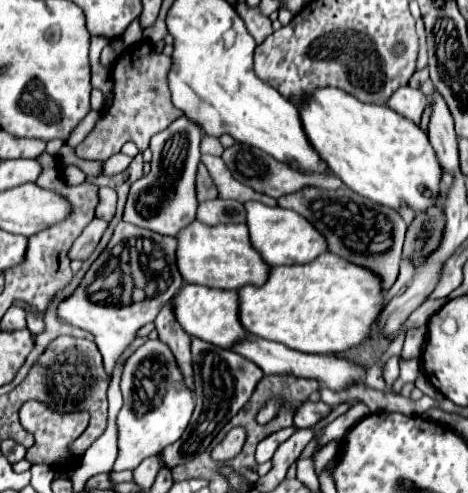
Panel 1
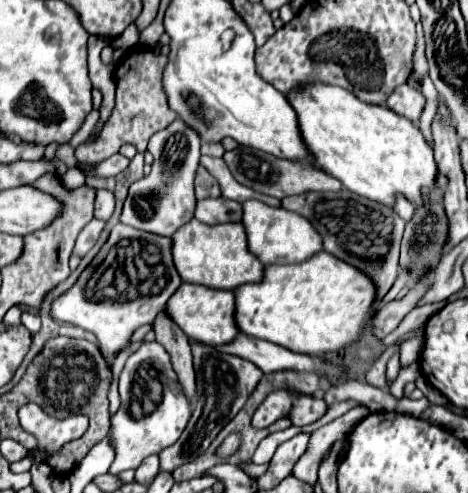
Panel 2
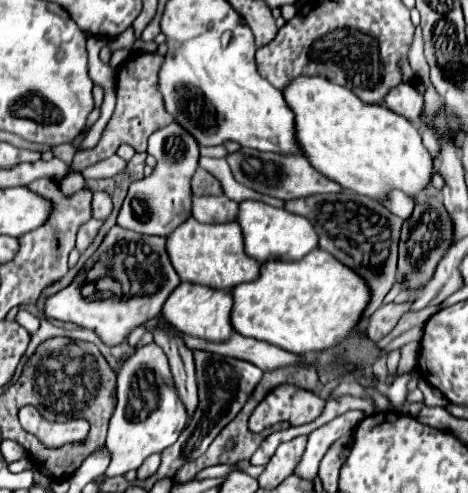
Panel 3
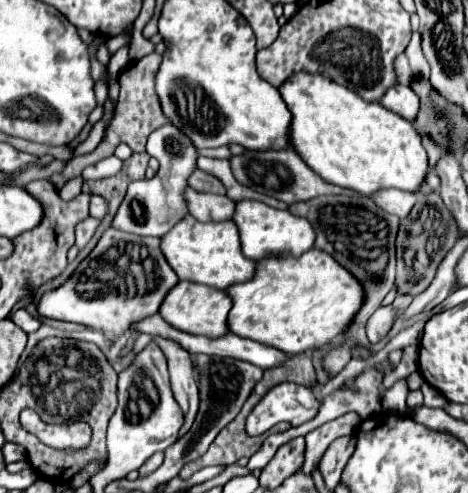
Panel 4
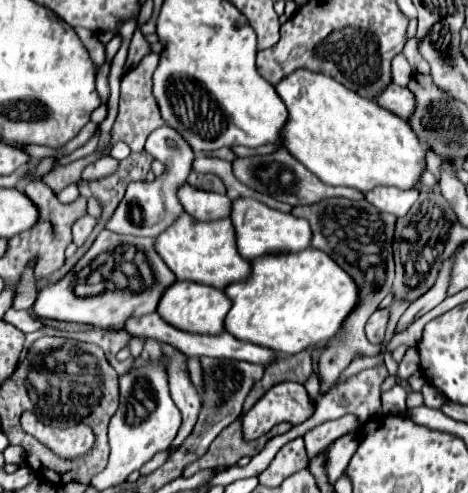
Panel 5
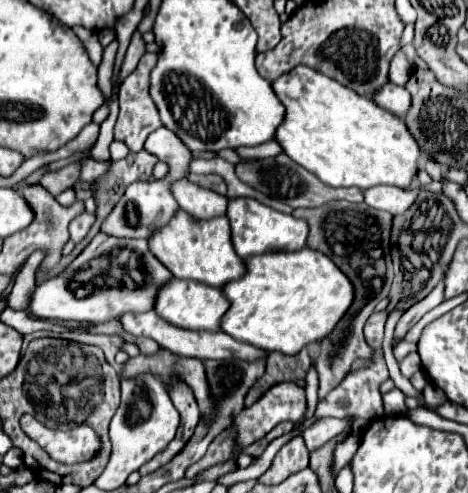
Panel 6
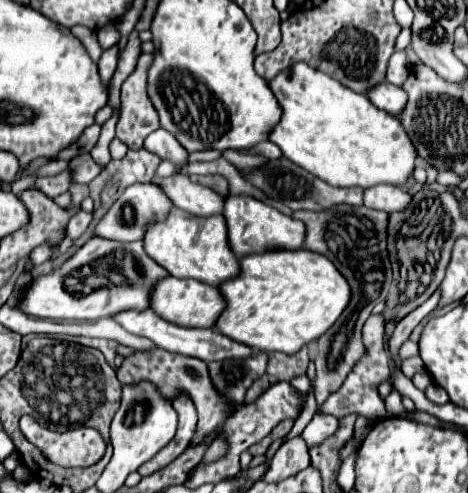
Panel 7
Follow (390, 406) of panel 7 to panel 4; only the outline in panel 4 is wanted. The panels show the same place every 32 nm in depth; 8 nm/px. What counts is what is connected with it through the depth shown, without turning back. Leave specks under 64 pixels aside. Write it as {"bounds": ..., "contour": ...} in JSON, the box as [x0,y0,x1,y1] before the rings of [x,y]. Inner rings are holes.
{"bounds":[382,378,408,414],"contour":[[[406,378],[398,380],[392,388],[384,390],[382,394],[382,402],[384,402],[384,410],[386,412],[396,412],[396,414],[404,414],[406,412],[406,396],[408,396],[408,386],[406,386]]]}

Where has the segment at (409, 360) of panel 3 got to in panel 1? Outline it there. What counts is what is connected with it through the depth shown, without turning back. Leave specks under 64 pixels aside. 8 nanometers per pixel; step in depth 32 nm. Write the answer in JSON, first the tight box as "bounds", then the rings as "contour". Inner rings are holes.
{"bounds":[402,326,426,358],"contour":[[[426,326],[420,328],[412,328],[406,334],[406,342],[402,348],[402,358],[420,358],[424,352],[424,344],[426,344]]]}

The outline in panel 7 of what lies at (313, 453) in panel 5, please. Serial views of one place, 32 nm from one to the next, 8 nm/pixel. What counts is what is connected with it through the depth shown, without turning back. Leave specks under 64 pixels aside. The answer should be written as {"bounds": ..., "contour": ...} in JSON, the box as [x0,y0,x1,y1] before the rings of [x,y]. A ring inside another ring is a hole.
{"bounds":[302,412,340,448],"contour":[[[316,412],[314,418],[310,420],[310,424],[304,428],[302,438],[304,438],[306,444],[312,448],[312,446],[322,444],[322,442],[328,440],[330,436],[334,436],[338,428],[340,428],[340,420],[336,420],[334,416],[324,416],[324,414],[318,414],[318,412]]]}

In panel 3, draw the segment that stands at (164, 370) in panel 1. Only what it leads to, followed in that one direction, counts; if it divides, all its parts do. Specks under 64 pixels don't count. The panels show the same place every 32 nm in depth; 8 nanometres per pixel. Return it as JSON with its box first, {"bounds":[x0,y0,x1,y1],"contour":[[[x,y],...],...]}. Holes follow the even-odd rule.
{"bounds":[104,342,188,476],"contour":[[[156,342],[138,348],[128,358],[128,364],[124,364],[118,374],[116,390],[118,406],[110,418],[106,438],[106,446],[112,452],[112,462],[104,476],[122,476],[128,470],[138,470],[150,454],[158,454],[172,446],[188,422],[188,410],[178,398],[168,356]]]}

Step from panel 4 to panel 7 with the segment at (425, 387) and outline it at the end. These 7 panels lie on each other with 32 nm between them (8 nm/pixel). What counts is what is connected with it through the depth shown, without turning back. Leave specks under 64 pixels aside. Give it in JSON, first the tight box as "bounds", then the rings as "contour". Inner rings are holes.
{"bounds":[425,384,448,404],"contour":[[[431,384],[426,389],[425,395],[434,404],[446,404],[448,402],[448,394],[440,386],[436,386],[436,384]]]}

